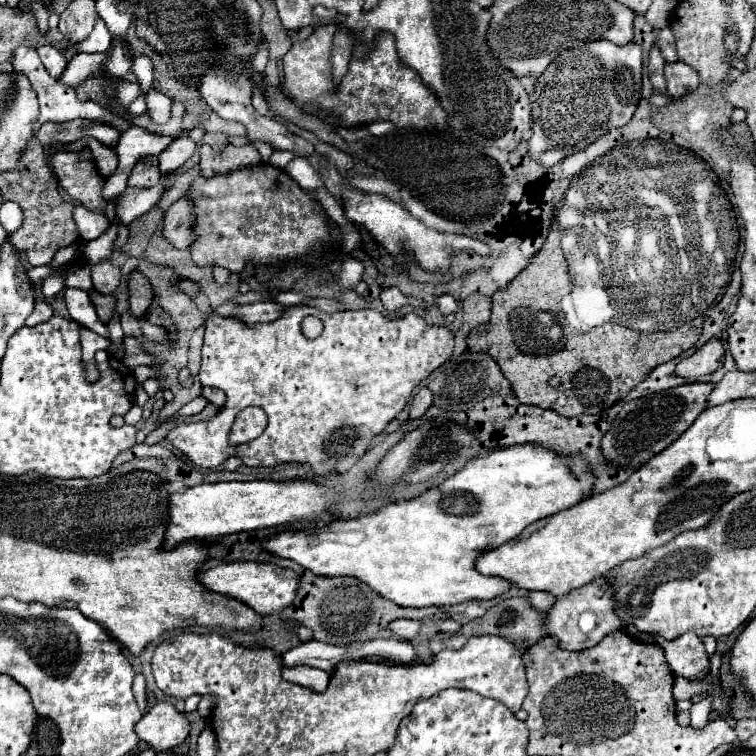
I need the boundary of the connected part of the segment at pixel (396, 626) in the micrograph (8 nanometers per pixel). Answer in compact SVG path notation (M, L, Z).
M393 620L389 624L389 630L403 640L411 640L419 632L419 628L421 628L421 622L415 622L415 620Z

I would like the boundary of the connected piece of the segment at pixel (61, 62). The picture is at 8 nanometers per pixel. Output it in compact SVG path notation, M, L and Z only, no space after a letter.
M33 44L33 48L37 50L37 54L39 54L41 62L45 64L47 72L53 78L59 78L63 74L63 70L67 68L67 64L69 64L67 58L59 50L55 50L53 46L49 46L49 44Z

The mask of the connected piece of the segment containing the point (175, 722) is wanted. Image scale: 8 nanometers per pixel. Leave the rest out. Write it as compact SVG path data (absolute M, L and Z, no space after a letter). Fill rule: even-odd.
M157 702L135 726L137 736L153 750L171 750L189 736L187 718L169 702Z

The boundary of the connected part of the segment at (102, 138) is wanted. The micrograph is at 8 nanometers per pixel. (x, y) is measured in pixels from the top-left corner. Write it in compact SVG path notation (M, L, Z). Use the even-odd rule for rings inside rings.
M91 124L91 126L85 126L81 130L83 136L93 136L97 138L101 144L113 148L119 140L119 130L115 130L113 126L105 126L105 124Z

